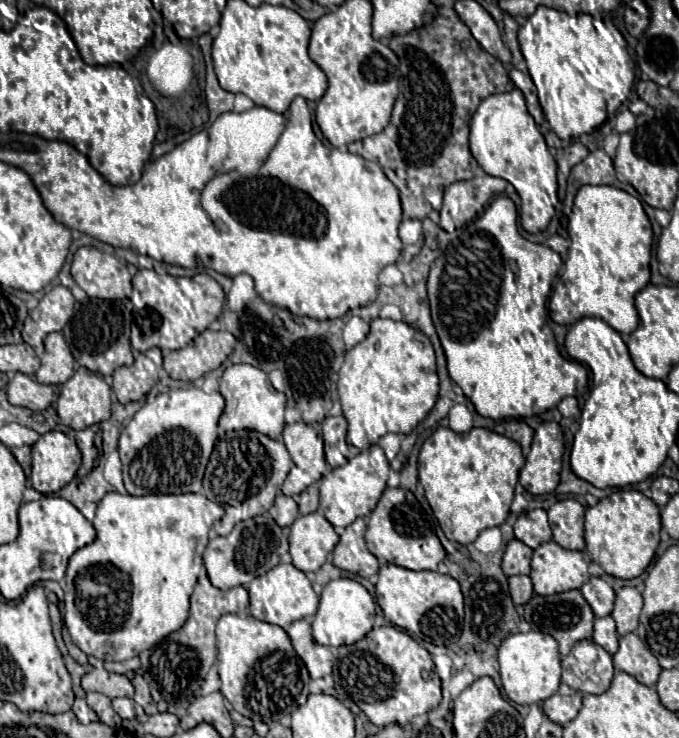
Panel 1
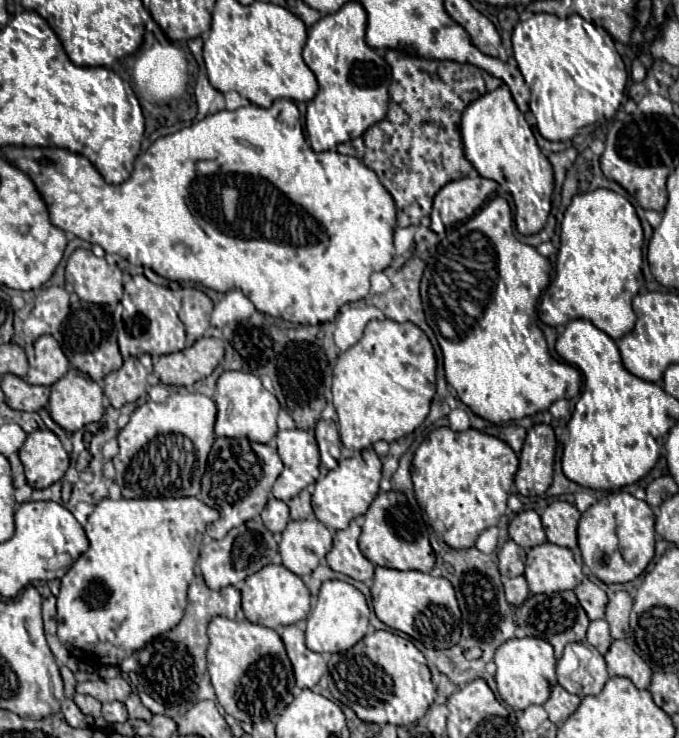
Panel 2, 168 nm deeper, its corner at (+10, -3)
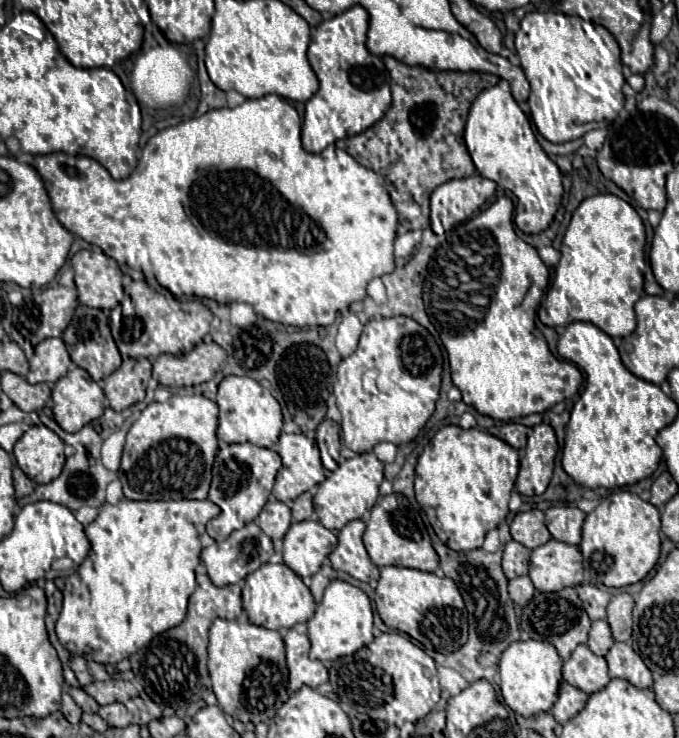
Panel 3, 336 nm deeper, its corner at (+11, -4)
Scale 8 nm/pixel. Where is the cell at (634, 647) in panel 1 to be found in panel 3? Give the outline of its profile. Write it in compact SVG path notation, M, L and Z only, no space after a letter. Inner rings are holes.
M615 643L605 655L609 663L609 677L619 677L633 683L639 689L653 685L651 671L641 661L641 657L627 643Z

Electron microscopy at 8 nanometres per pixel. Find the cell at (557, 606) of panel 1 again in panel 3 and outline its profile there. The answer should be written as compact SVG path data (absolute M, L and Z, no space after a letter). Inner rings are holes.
M561 589L555 593L535 593L535 597L529 601L527 607L523 607L521 613L521 629L531 637L531 639L541 639L557 647L559 655L563 661L569 659L573 649L581 643L587 643L587 633L589 633L591 621L581 605L581 599L577 597L575 589Z

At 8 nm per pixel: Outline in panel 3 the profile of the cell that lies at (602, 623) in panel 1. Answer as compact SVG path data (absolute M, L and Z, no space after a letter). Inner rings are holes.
M593 621L591 625L591 633L589 633L589 649L595 653L595 655L607 655L607 651L611 649L611 645L615 643L613 635L611 635L611 629L607 625L607 621Z

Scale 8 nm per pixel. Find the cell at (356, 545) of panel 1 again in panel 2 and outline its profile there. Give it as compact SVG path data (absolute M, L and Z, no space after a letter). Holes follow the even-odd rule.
M352 520L348 528L338 530L334 534L334 546L326 554L326 562L332 570L364 582L374 576L374 570L372 562L366 560L358 550L358 536L360 536L360 526L356 524L356 520Z

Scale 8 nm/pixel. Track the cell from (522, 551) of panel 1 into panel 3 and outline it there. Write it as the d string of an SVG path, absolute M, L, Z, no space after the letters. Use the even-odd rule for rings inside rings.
M509 541L503 551L503 571L505 571L507 579L527 575L529 557L531 557L531 551L525 545L521 545L517 541Z

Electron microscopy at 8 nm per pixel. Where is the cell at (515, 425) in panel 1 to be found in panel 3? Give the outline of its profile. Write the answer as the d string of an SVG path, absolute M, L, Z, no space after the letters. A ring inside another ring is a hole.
M505 423L505 425L499 425L499 427L493 427L491 429L497 437L501 437L503 441L507 441L511 447L515 449L521 449L525 447L527 443L527 427L525 425L519 425L519 423Z

